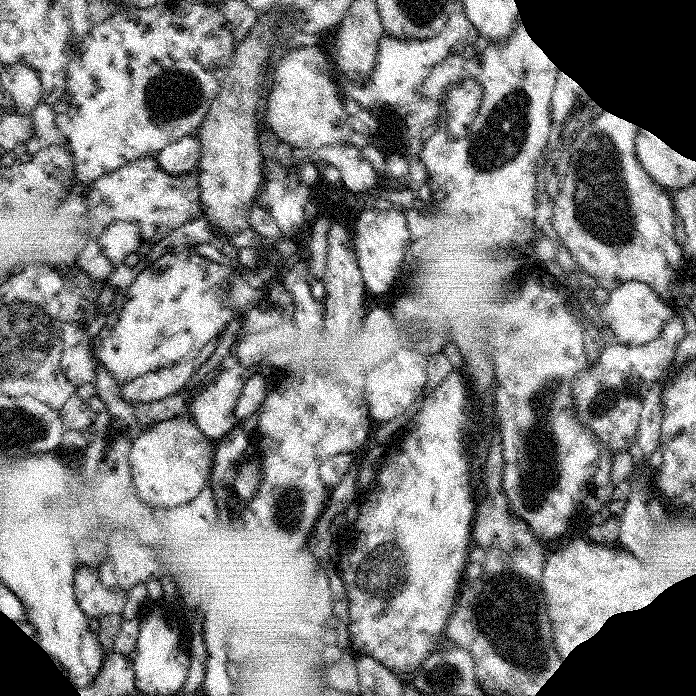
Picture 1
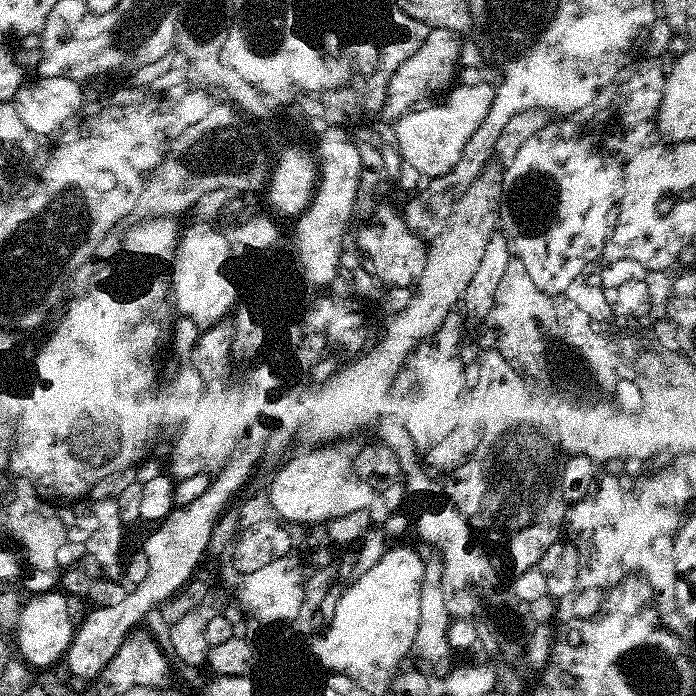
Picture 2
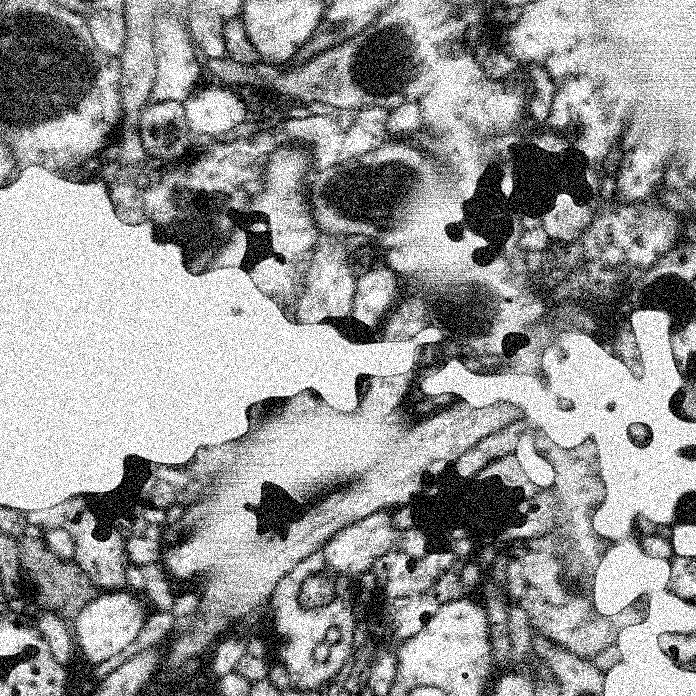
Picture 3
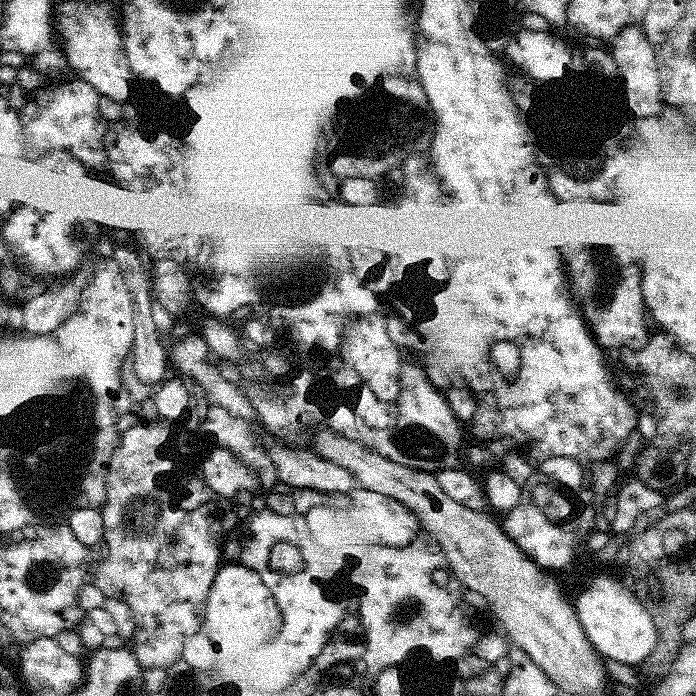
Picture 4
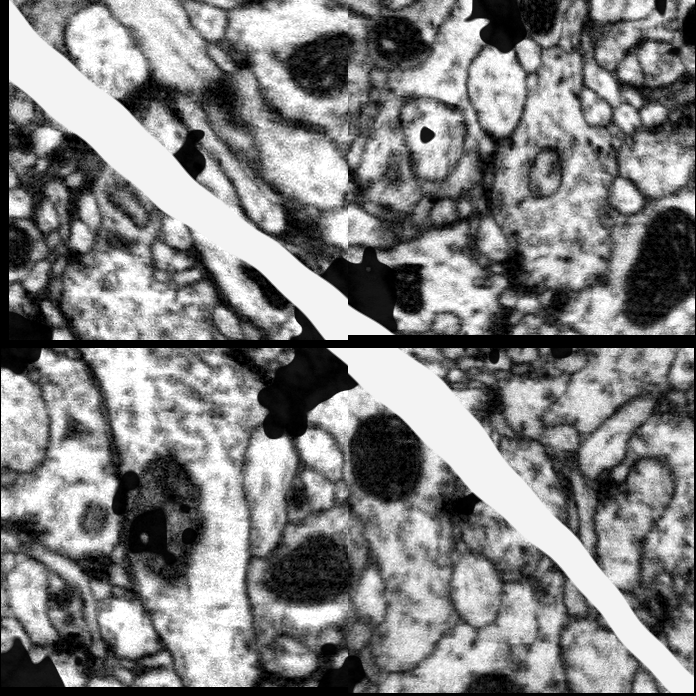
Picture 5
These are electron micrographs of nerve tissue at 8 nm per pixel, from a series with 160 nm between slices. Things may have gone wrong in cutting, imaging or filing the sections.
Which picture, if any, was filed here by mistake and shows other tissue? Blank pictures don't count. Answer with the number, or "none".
none

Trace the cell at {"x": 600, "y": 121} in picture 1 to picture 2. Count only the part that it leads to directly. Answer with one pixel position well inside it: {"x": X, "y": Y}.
{"x": 101, "y": 53}

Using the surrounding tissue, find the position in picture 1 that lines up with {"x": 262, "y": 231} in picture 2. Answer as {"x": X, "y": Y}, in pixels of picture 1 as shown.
{"x": 377, "y": 311}

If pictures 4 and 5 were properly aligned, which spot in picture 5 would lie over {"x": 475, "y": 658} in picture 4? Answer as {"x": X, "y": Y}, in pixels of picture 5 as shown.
{"x": 249, "y": 9}

